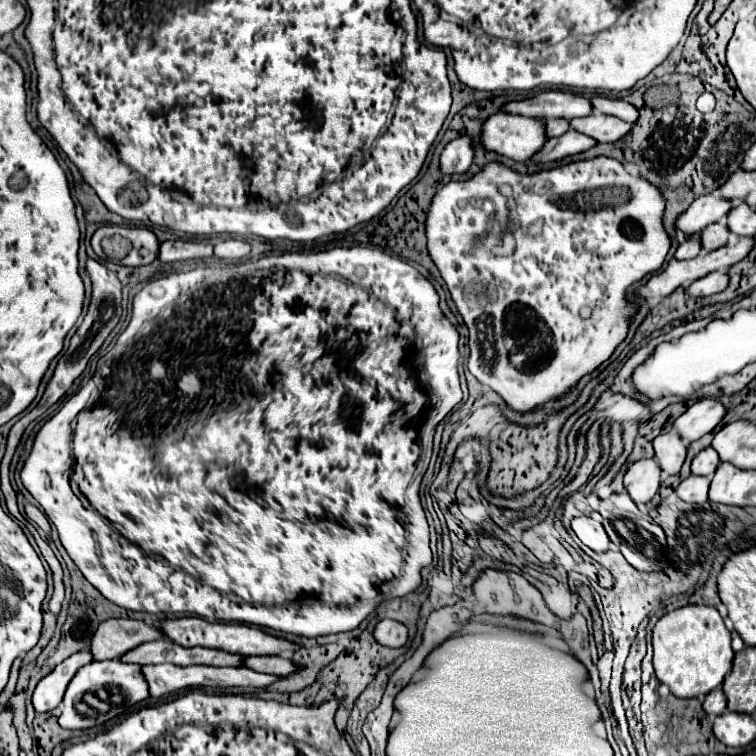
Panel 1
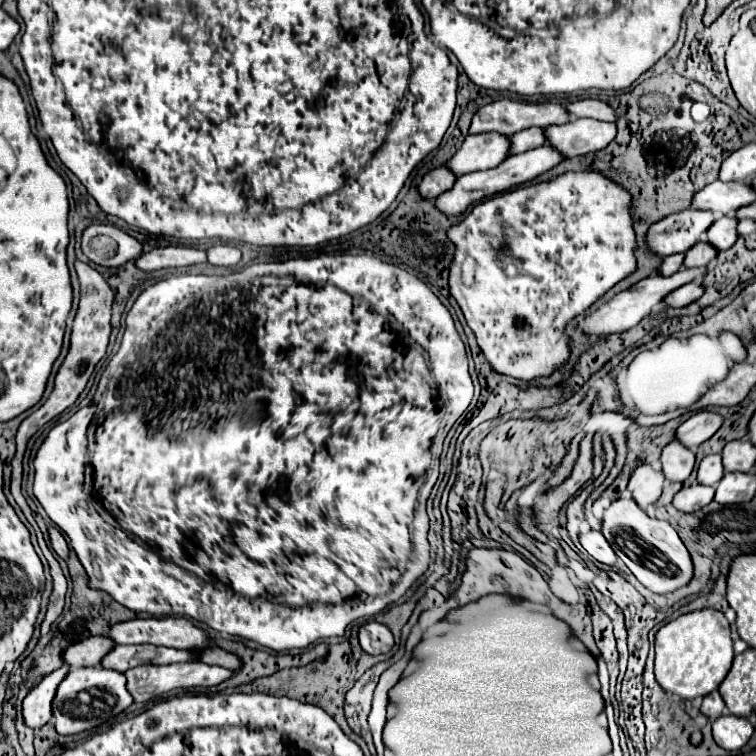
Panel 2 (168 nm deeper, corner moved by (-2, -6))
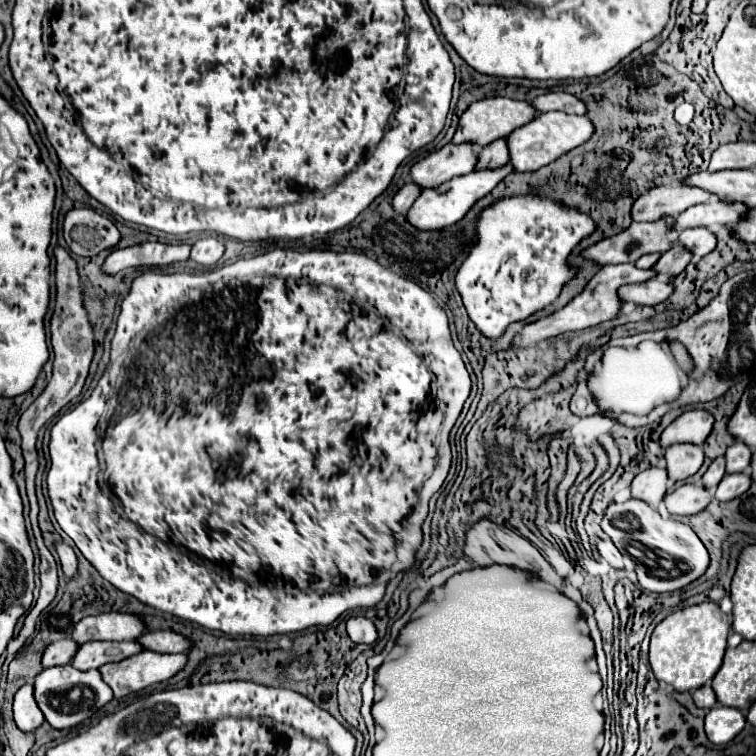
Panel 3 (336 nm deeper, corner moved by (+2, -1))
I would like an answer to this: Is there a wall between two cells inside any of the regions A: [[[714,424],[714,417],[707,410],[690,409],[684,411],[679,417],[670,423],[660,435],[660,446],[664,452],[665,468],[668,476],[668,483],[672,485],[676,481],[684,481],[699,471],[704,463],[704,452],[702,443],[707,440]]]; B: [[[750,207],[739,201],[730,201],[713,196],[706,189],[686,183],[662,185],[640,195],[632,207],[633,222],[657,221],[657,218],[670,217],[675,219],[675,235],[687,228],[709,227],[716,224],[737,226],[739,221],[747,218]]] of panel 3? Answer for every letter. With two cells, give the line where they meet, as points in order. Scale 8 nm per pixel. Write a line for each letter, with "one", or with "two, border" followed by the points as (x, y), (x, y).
A: two, border (701, 446), (694, 443), (678, 442), (668, 444), (662, 448)
B: two, border (713, 197), (704, 202), (688, 206), (675, 219)

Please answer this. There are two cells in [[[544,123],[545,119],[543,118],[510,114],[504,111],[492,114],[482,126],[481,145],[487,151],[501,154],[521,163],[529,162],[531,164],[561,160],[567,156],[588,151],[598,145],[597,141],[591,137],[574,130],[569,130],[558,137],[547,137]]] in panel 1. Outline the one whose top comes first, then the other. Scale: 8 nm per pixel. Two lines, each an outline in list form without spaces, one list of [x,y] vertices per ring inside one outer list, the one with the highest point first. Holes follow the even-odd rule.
[[[492,114],[482,126],[481,145],[518,162],[529,162],[543,148],[548,137],[545,119],[510,114]]]
[[[569,130],[561,136],[548,137],[547,143],[530,158],[529,163],[547,163],[552,162],[552,160],[561,160],[567,156],[588,151],[595,145],[598,143],[591,137],[579,133],[579,131]]]

